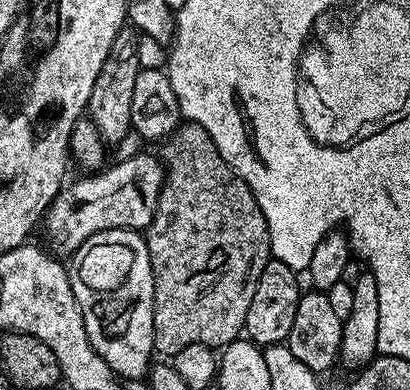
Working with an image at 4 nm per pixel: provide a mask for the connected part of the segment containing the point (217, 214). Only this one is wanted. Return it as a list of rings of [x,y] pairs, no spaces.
[[[189,122],[181,123],[171,136],[161,141],[160,148],[162,148],[160,159],[164,169],[164,179],[154,217],[144,230],[144,235],[148,246],[148,254],[150,255],[152,274],[154,275],[154,313],[152,314],[154,350],[155,353],[161,355],[163,352],[166,355],[163,357],[172,358],[177,352],[184,350],[184,346],[206,344],[208,347],[218,350],[243,335],[246,319],[248,318],[248,306],[252,306],[252,294],[256,294],[256,282],[260,282],[260,274],[264,274],[264,266],[268,266],[268,262],[272,257],[270,254],[268,222],[264,218],[252,190],[235,174],[232,166],[228,166],[228,162],[224,162],[220,150],[216,150],[216,142],[208,134],[208,130],[204,130],[204,126]]]

